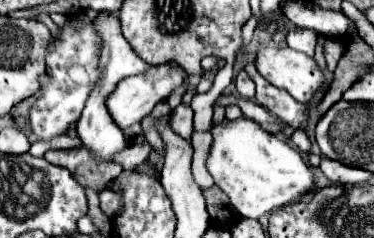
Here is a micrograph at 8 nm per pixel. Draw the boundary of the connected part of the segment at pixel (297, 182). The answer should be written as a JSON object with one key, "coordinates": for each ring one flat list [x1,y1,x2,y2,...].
{"coordinates":[[244,116,238,120,224,118,220,124,212,124,210,132,214,142,206,158,206,168,242,218,260,218,312,190,312,170,304,164,298,150,264,132,254,120]]}

